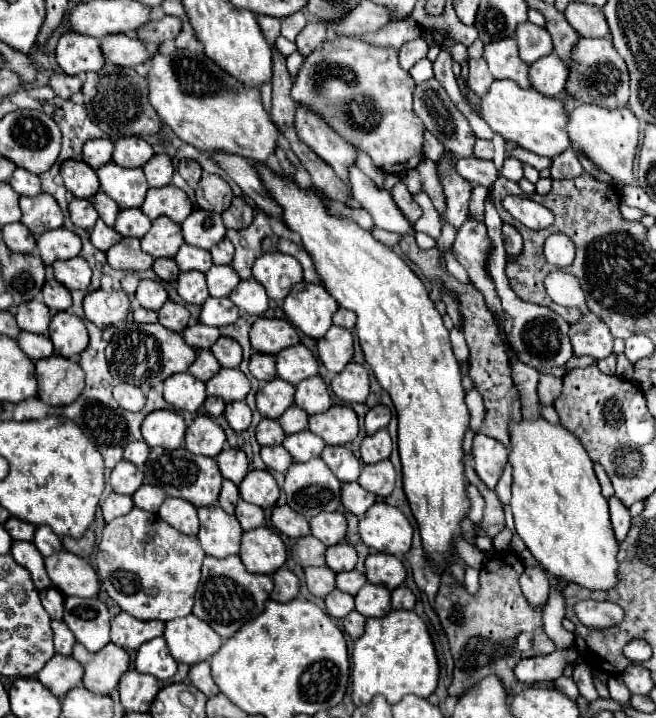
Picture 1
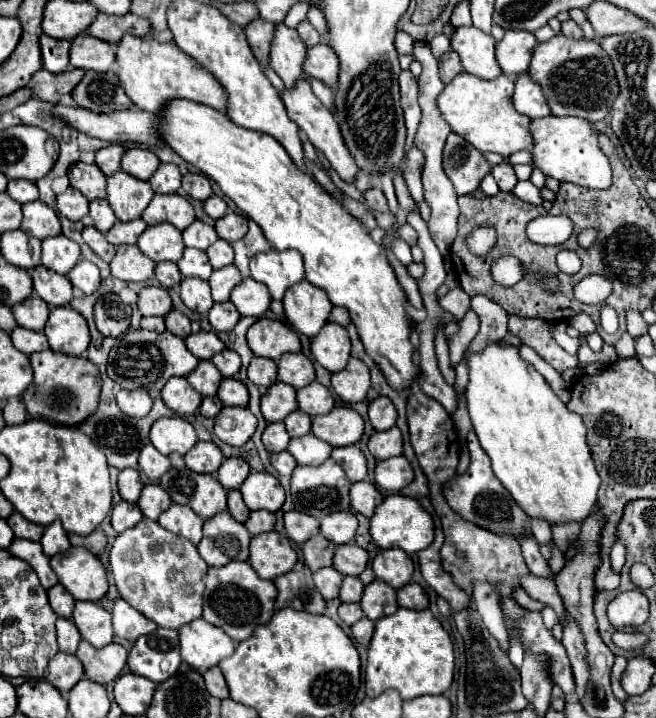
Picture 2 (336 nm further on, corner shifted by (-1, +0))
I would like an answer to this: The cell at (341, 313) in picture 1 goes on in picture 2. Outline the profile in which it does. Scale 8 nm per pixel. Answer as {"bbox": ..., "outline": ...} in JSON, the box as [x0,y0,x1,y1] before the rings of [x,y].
{"bbox":[328,308,350,326],"outline":[[[332,308],[332,314],[330,314],[328,322],[336,322],[340,326],[348,326],[350,324],[350,314],[348,314],[346,308]]]}

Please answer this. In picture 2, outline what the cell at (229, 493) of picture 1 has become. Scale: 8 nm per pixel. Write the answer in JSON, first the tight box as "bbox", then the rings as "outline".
{"bbox":[228,490,250,522],"outline":[[[228,490],[228,512],[238,520],[238,522],[244,522],[250,514],[248,506],[244,504],[242,500],[242,494],[240,490]]]}

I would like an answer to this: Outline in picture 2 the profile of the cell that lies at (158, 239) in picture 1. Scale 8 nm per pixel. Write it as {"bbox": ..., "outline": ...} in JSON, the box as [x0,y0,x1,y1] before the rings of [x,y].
{"bbox":[138,222,184,262],"outline":[[[168,222],[148,226],[138,238],[138,248],[154,262],[162,262],[162,260],[178,262],[184,252],[184,242],[180,234],[182,232]]]}

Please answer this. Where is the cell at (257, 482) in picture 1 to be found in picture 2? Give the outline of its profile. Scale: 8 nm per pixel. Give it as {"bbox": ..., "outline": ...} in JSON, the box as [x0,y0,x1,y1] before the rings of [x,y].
{"bbox":[240,472,284,512],"outline":[[[252,472],[242,488],[240,488],[244,502],[250,510],[268,510],[268,512],[276,512],[282,508],[284,504],[284,488],[278,482],[278,478],[274,478],[268,472]]]}

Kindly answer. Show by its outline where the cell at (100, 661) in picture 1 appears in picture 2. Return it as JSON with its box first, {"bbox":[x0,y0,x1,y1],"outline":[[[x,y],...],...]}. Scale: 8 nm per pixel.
{"bbox":[76,640,128,684],"outline":[[[82,640],[76,656],[84,664],[86,678],[90,678],[98,684],[108,684],[120,676],[124,664],[126,664],[128,652],[120,644],[108,644],[98,650],[92,644]]]}

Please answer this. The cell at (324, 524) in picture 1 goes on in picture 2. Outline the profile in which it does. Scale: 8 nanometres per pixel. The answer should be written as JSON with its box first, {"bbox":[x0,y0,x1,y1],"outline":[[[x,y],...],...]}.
{"bbox":[320,512,358,546],"outline":[[[334,512],[324,516],[320,522],[320,534],[336,546],[352,542],[356,528],[358,528],[358,522],[352,512]]]}

